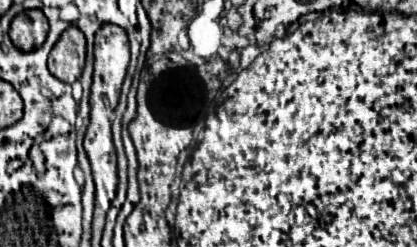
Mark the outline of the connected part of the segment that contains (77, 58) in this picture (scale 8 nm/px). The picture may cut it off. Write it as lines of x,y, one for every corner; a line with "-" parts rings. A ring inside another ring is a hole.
69,26
49,54
49,70
55,78
71,84
79,80
85,64
85,36
77,26

